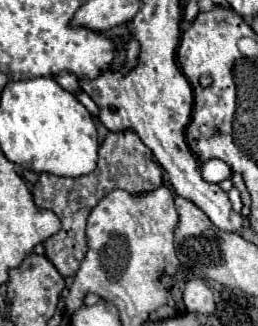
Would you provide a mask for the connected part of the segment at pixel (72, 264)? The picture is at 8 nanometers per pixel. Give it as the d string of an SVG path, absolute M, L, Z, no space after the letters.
M108 132L108 136L104 138L98 150L98 166L92 174L78 176L78 178L40 174L38 182L32 186L34 204L46 210L52 210L62 222L62 230L44 242L46 258L54 264L54 268L64 278L74 276L80 268L82 258L88 252L86 220L92 208L116 188L126 190L132 196L140 196L156 190L160 184L162 184L162 168L156 164L150 148L146 148L134 132Z

